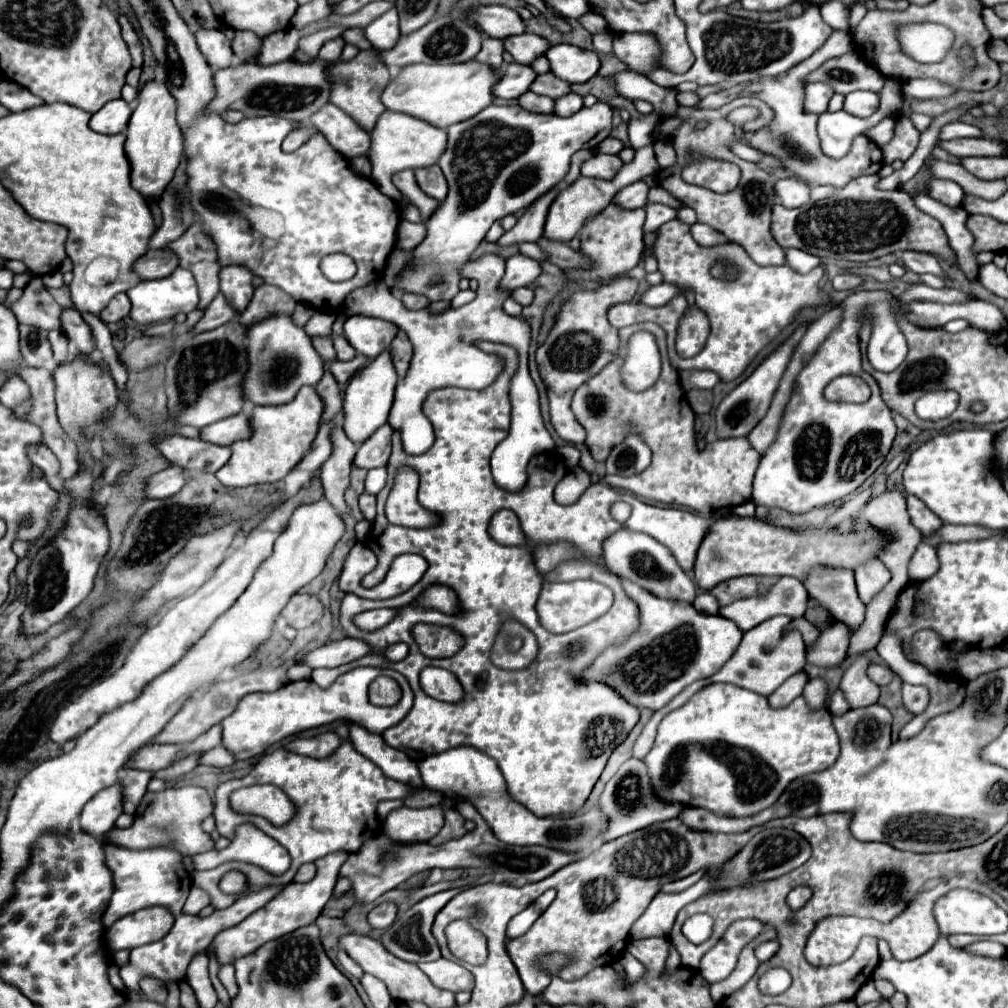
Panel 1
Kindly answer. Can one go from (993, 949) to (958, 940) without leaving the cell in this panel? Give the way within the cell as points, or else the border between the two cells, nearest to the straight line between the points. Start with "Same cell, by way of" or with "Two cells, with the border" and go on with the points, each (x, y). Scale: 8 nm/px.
Two cells, with the border (963, 949), (965, 948), (965, 946), (969, 946), (969, 944), (972, 944), (973, 942), (987, 940)

